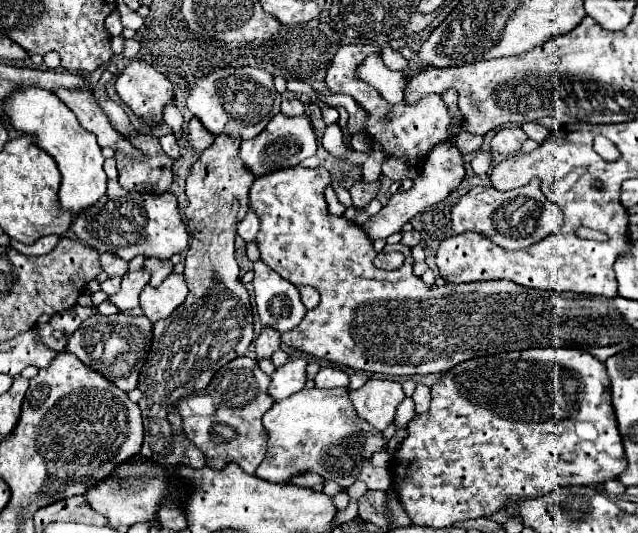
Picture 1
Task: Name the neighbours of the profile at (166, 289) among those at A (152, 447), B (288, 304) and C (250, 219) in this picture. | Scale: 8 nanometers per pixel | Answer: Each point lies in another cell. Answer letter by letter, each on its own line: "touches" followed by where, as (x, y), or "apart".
A: touches (180, 303)
B: apart
C: apart

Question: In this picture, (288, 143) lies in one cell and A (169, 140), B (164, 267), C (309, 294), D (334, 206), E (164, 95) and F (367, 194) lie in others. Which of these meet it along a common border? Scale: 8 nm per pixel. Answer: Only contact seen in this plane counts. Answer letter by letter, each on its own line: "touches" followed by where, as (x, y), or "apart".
A: apart
B: apart
C: apart
D: apart
E: apart
F: apart

